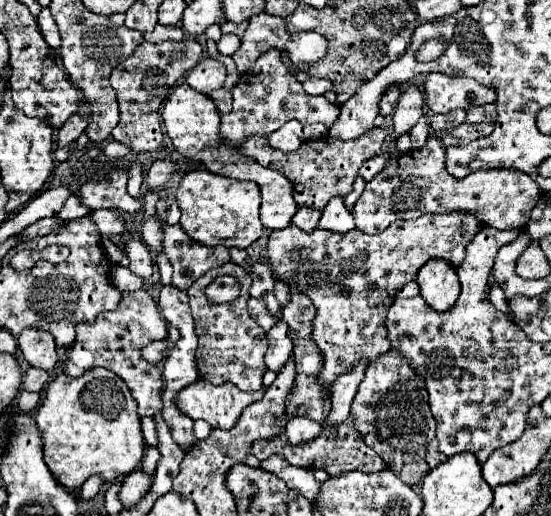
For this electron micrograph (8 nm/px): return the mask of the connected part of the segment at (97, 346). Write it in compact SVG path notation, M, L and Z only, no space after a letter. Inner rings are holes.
M138 289L134 293L122 293L122 305L118 305L114 313L98 315L98 321L94 321L94 325L78 325L76 341L72 349L68 349L68 353L72 355L68 355L68 359L64 361L64 373L68 373L70 377L80 377L86 369L108 367L118 377L122 377L122 381L132 391L132 397L138 401L140 417L152 417L162 409L162 371L154 369L154 365L144 361L140 353L130 353L130 345L132 351L138 351L150 341L166 339L166 333L168 323L158 313L156 301L144 289Z

